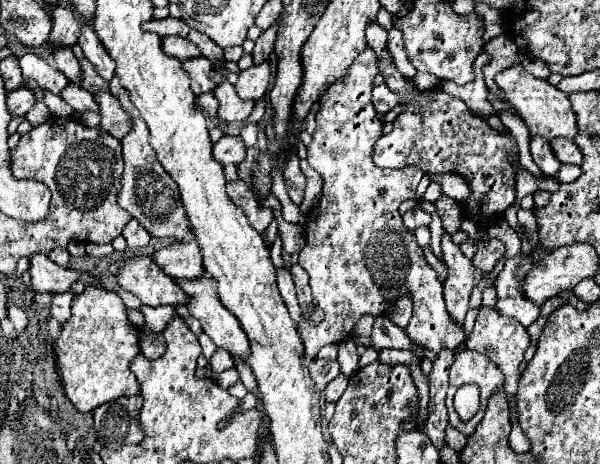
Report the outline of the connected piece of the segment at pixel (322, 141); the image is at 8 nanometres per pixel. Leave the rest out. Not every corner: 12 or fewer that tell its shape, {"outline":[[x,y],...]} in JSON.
{"outline":[[366,46],[318,100],[322,176],[298,264],[306,356],[412,292],[412,340],[466,340],[398,212],[422,170],[372,162]]}

